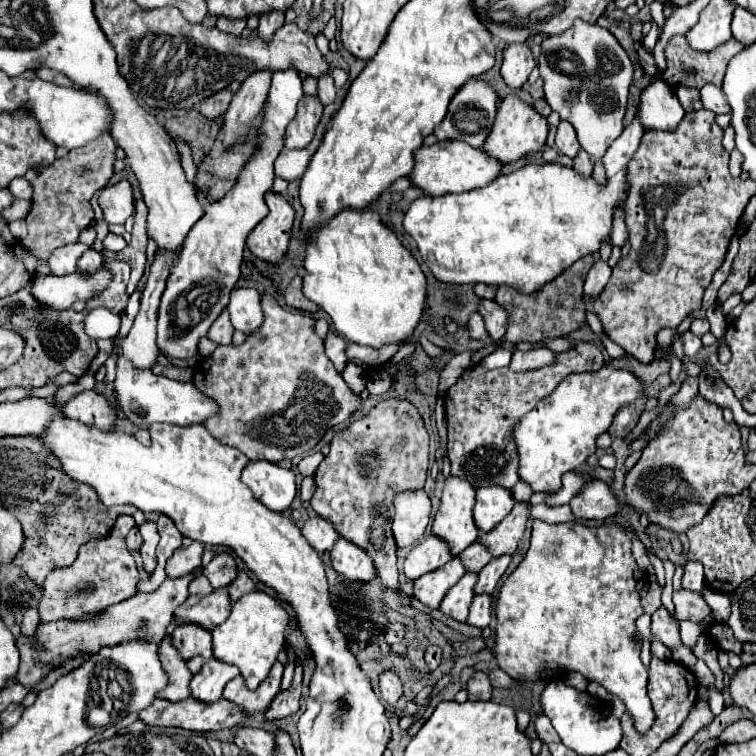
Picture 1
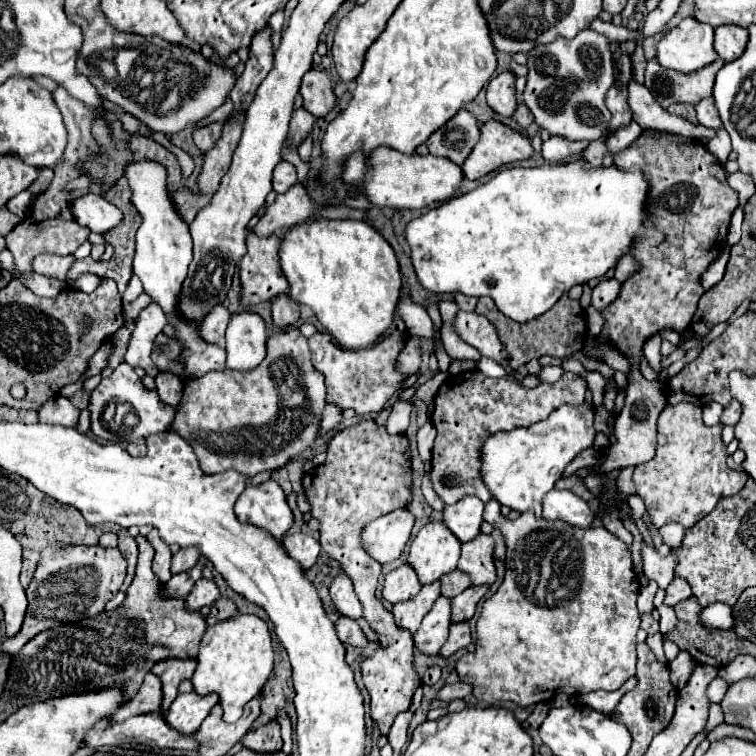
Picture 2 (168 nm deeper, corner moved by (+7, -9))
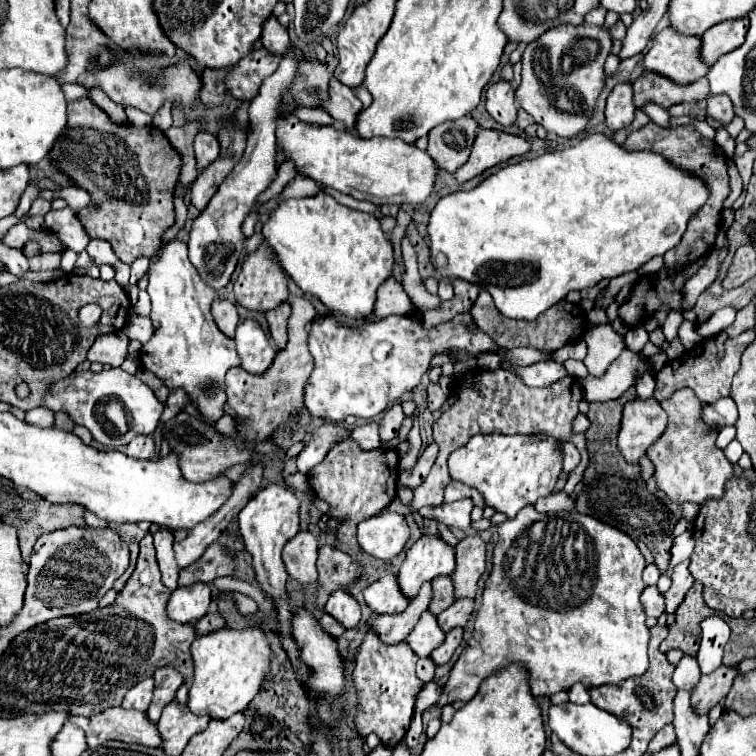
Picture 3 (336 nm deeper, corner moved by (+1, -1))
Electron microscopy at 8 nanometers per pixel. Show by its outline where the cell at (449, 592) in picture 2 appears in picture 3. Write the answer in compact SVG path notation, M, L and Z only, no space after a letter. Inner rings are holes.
M442 575L440 579L432 579L432 603L428 609L434 615L440 615L440 611L448 609L454 601L456 597L454 597L454 587L452 587L452 577Z

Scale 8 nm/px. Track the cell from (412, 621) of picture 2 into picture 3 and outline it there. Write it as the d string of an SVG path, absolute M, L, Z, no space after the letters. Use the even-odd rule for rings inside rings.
M424 583L416 599L412 599L410 605L402 613L380 615L372 623L372 629L380 635L384 643L400 643L412 633L412 627L416 627L420 615L428 609L430 601L432 601L432 585Z

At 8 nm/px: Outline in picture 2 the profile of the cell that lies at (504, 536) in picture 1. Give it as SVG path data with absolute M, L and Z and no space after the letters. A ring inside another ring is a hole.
M478 535L468 543L462 543L462 555L458 569L472 579L472 587L492 585L496 579L496 569L492 563L494 541L490 535Z

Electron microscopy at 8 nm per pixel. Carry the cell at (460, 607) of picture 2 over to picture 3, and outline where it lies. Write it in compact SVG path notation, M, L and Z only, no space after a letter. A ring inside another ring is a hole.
M458 599L454 601L454 605L450 605L446 611L438 615L438 623L444 631L450 631L454 627L464 627L472 611L474 611L474 599Z

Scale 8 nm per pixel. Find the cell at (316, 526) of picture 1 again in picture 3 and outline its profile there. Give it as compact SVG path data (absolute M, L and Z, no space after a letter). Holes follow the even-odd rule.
M298 531L294 535L284 551L282 561L286 565L286 571L290 577L298 579L302 585L316 581L316 555L318 555L318 539L312 531Z

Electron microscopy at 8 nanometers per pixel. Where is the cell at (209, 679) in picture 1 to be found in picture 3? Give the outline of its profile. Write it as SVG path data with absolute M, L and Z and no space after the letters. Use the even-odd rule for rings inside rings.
M178 701L168 703L158 721L158 729L164 739L162 749L168 755L180 755L188 745L188 741L192 739L192 735L204 731L208 723L210 719L204 719L204 715L192 715L186 703L178 703Z

